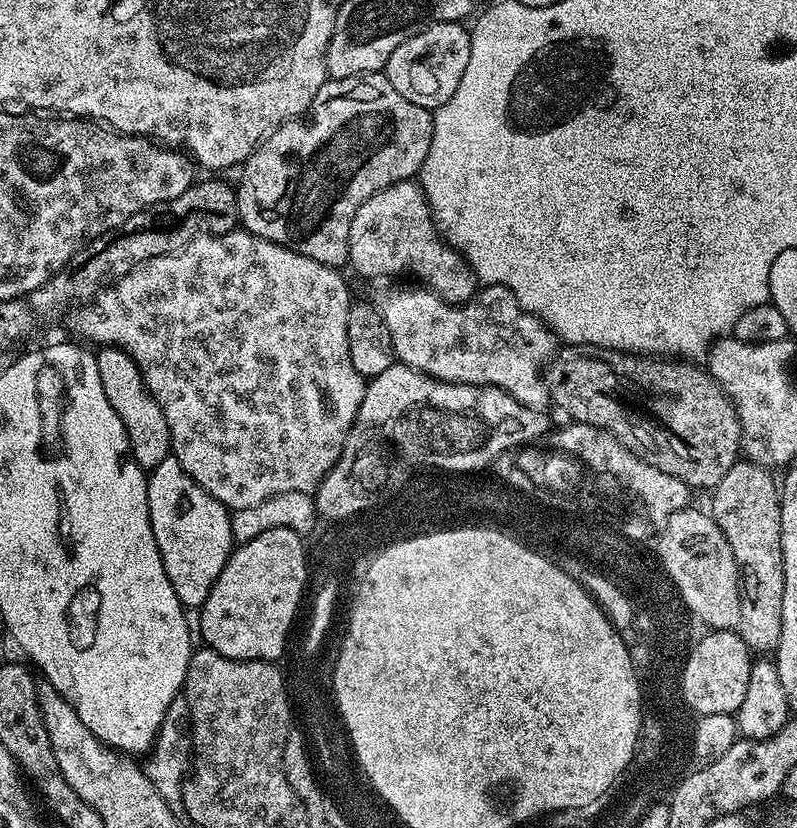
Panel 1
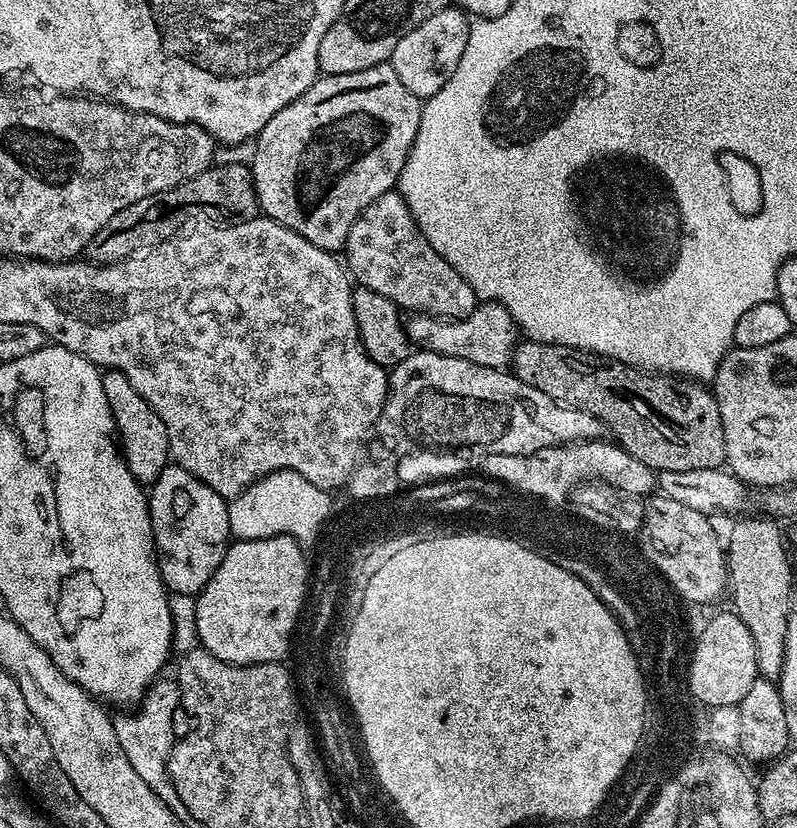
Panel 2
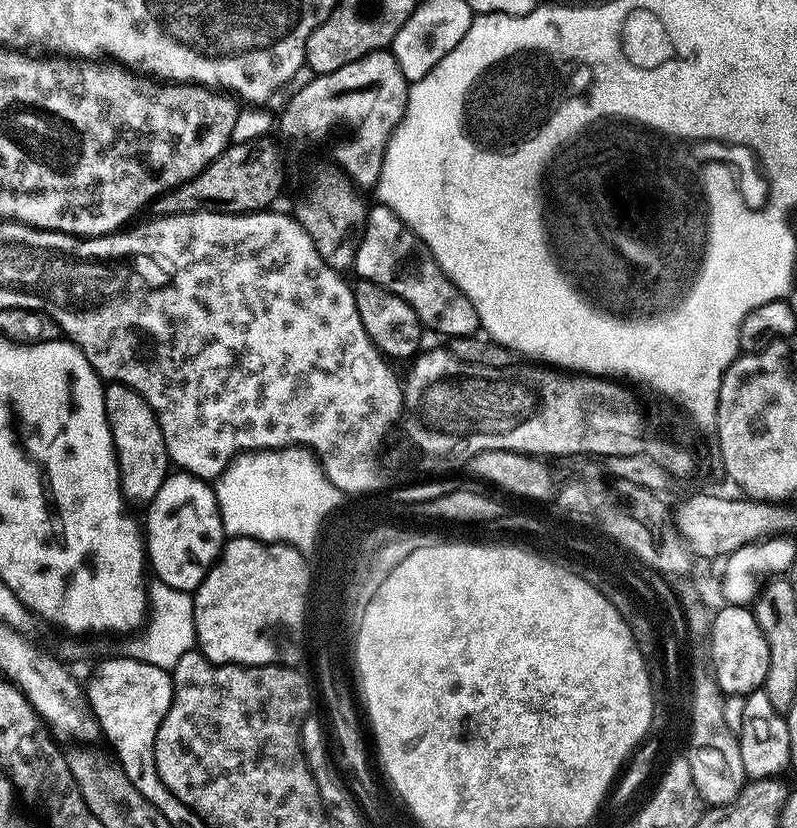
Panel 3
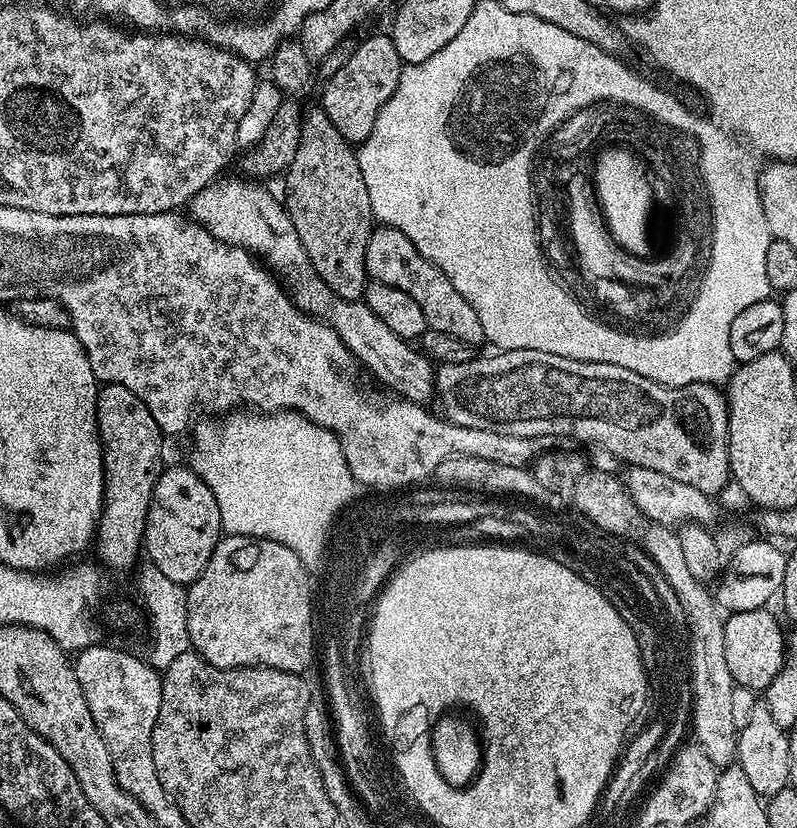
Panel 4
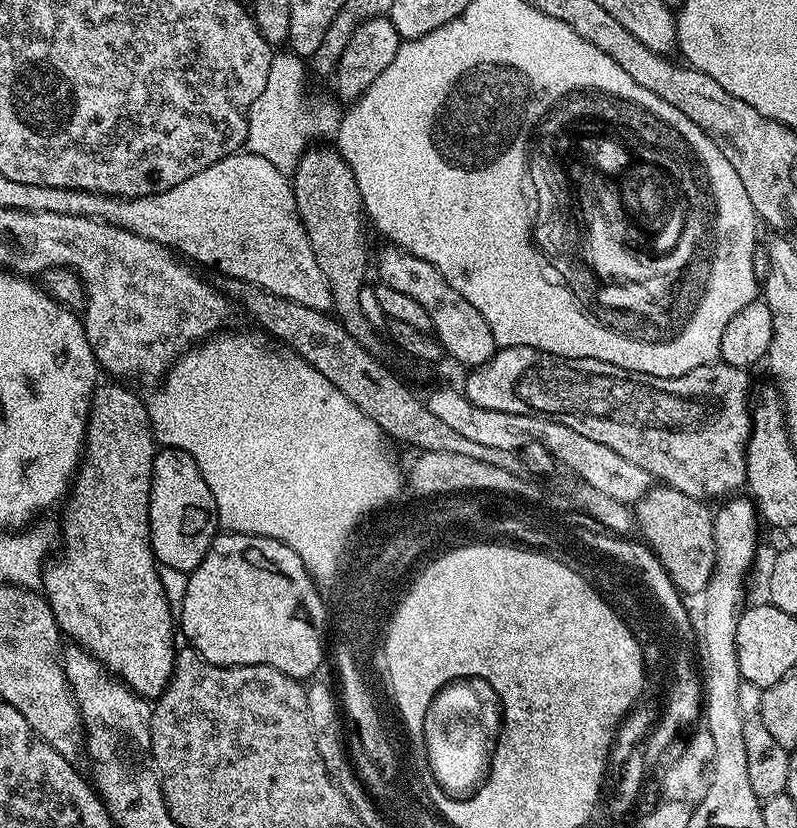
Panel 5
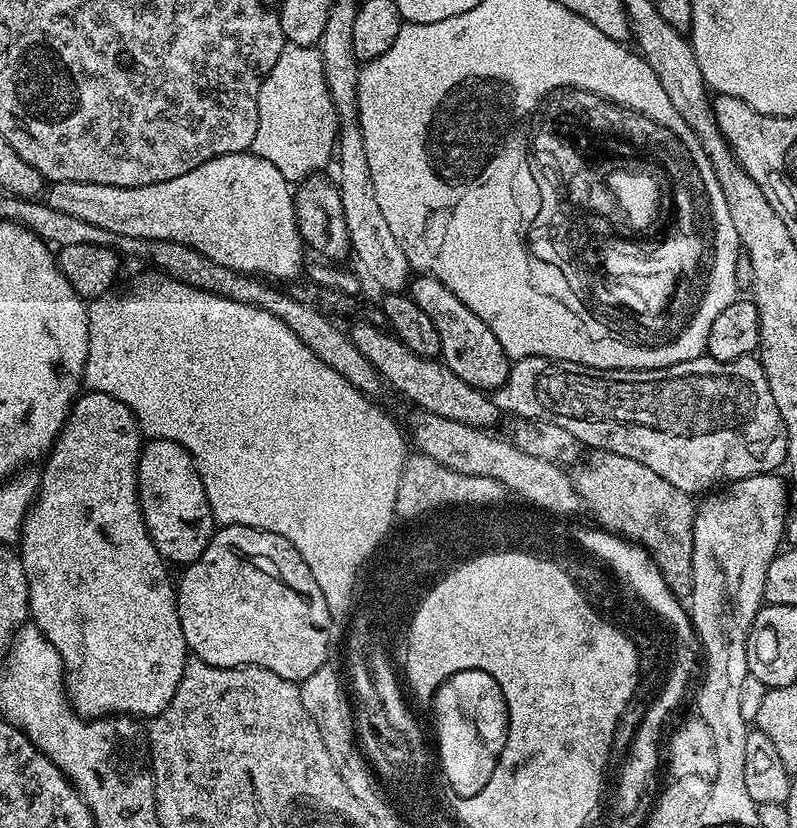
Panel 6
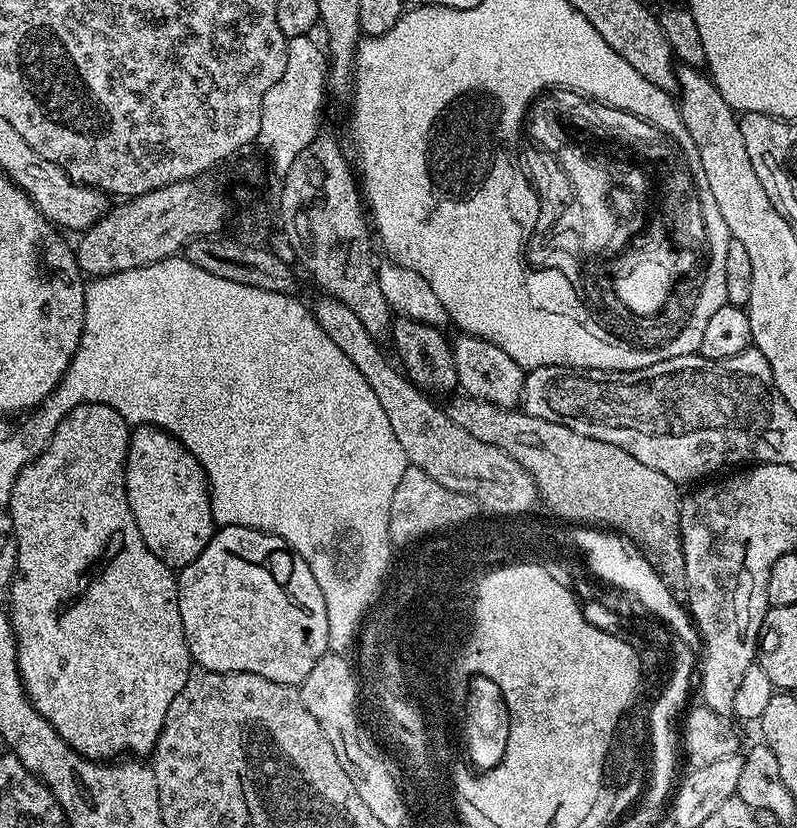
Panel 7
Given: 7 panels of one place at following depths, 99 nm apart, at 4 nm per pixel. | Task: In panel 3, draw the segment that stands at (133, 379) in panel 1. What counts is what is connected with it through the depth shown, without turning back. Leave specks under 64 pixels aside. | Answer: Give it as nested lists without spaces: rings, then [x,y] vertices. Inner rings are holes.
[[[109,383],[104,389],[104,401],[116,447],[116,461],[120,464],[120,485],[124,499],[133,505],[147,505],[170,474],[168,451],[158,418],[154,418],[154,410],[150,410],[148,403],[125,384]]]

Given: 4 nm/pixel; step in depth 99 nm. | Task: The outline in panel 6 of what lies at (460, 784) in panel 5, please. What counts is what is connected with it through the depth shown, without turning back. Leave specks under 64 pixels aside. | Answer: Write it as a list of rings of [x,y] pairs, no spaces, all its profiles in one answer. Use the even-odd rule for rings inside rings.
[[[455,672],[436,689],[431,704],[432,712],[436,715],[436,748],[440,751],[438,767],[443,772],[444,780],[457,795],[470,797],[478,794],[486,782],[490,782],[490,774],[494,774],[494,766],[502,754],[508,733],[508,709],[504,707],[504,695],[498,682],[483,672]]]

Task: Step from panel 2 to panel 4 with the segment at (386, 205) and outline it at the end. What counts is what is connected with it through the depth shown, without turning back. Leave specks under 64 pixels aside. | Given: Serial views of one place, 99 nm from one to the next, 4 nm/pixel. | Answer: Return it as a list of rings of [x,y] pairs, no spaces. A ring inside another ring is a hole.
[[[373,227],[370,242],[366,246],[366,270],[372,280],[410,294],[410,298],[414,298],[414,302],[422,306],[422,314],[426,314],[430,328],[442,330],[473,346],[485,343],[482,321],[478,319],[474,306],[470,306],[470,302],[466,302],[466,298],[462,298],[462,294],[454,290],[450,278],[446,278],[446,274],[442,274],[442,270],[438,270],[438,266],[434,266],[430,258],[418,254],[418,246],[414,246],[414,242],[410,242],[410,238],[402,234],[402,230]]]

